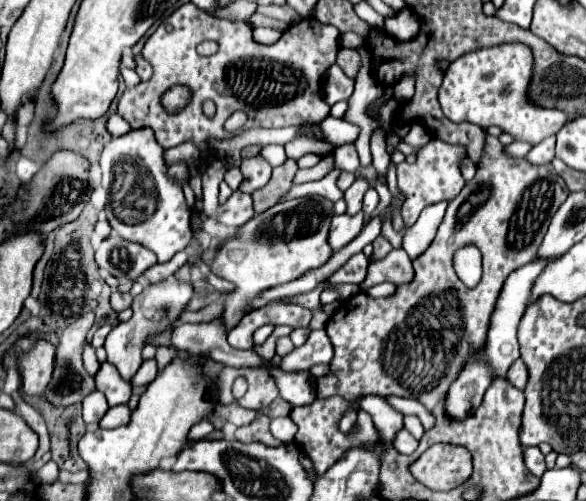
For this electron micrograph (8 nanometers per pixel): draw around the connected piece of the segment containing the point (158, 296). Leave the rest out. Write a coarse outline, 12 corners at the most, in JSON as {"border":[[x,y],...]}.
{"border":[[168,277],[134,297],[132,317],[106,337],[118,371],[142,365],[142,347],[180,319],[192,283]]}

